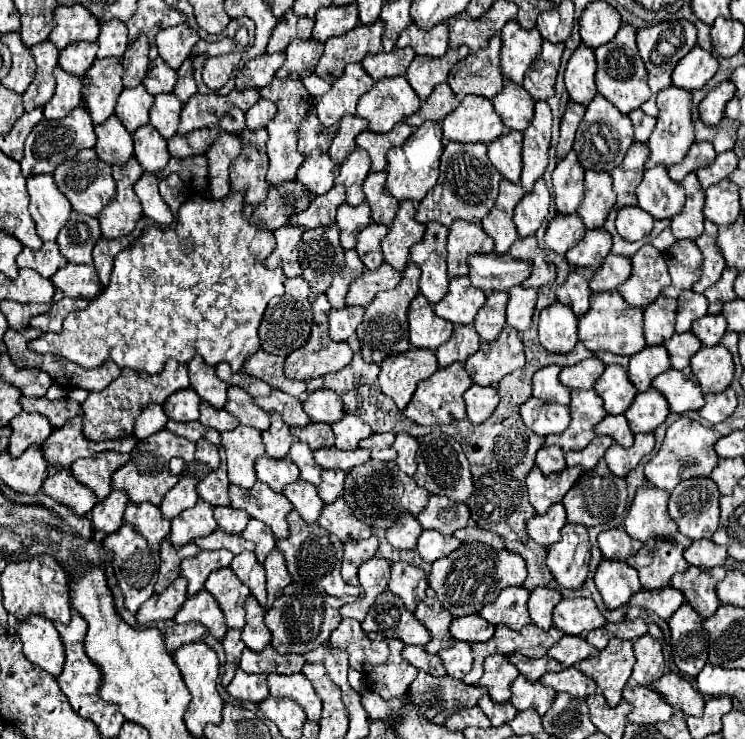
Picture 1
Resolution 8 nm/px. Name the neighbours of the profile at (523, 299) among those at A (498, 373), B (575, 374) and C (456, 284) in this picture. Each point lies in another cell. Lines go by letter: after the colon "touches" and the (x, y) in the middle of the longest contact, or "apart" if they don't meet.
A: touches (513, 328)
B: apart
C: apart

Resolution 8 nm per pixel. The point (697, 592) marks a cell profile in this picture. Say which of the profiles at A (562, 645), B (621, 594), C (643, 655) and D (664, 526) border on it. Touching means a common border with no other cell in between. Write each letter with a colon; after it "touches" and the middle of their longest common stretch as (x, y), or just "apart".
A: apart
B: apart
C: apart
D: apart

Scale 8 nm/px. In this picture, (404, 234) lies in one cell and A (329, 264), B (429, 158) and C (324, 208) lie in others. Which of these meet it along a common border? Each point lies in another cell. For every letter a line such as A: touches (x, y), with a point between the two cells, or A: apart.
A: apart
B: touches (408, 199)
C: apart

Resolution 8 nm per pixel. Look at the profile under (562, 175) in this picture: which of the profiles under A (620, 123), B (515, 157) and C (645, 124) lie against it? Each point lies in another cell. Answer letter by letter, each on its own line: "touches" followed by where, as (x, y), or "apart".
A: touches (578, 159)
B: apart
C: apart

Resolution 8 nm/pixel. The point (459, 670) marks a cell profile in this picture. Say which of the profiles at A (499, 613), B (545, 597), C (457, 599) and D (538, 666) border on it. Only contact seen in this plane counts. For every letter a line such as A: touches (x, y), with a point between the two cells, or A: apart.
A: apart
B: apart
C: apart
D: apart

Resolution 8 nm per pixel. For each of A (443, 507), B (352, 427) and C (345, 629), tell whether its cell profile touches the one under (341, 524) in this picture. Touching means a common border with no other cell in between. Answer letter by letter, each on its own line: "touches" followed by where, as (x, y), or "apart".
A: apart
B: apart
C: apart

